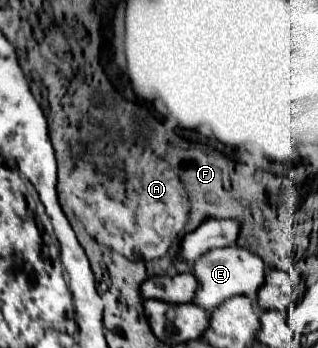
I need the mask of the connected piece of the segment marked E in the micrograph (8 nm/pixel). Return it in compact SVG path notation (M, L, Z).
M230 245L230 247L224 247L224 249L210 249L202 257L198 257L192 263L190 273L198 279L198 289L194 293L192 303L210 311L210 309L214 309L216 305L220 305L222 301L226 301L228 297L234 297L234 295L254 297L256 289L260 289L260 285L264 283L266 265L260 257L256 257L248 249L238 247L238 245Z

